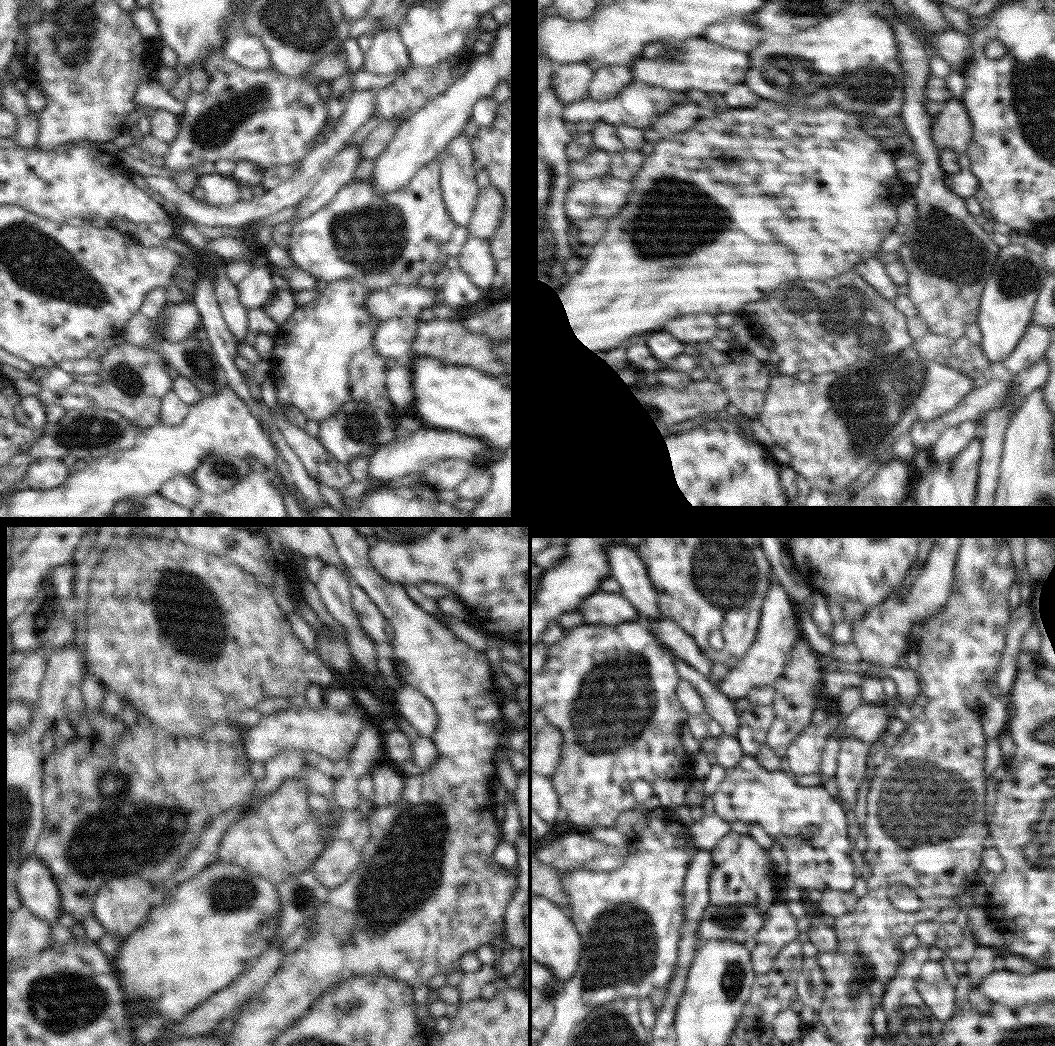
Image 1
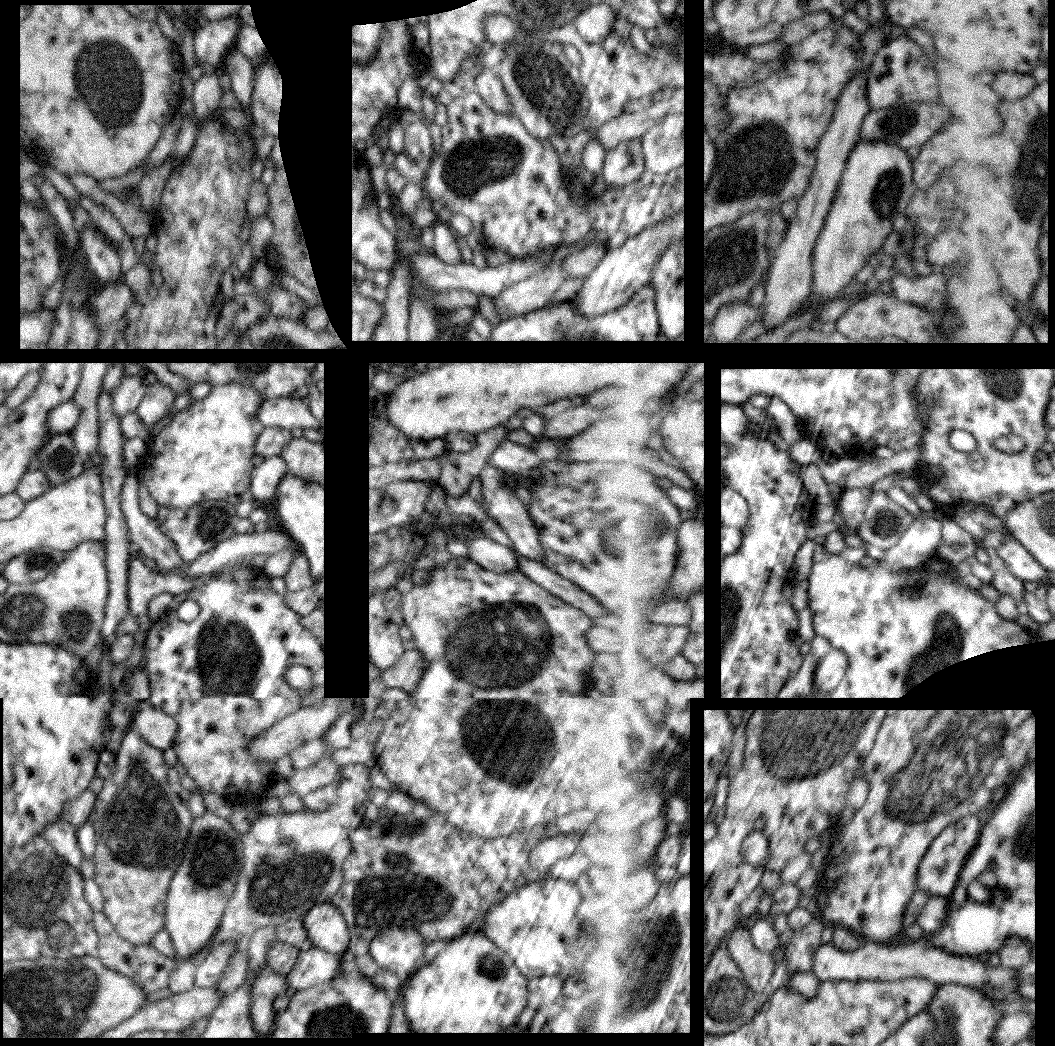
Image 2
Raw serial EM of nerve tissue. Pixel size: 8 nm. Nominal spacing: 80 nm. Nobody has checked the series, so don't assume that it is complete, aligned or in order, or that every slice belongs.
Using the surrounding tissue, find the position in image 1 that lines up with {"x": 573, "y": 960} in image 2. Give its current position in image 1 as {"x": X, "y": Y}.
{"x": 326, "y": 852}

